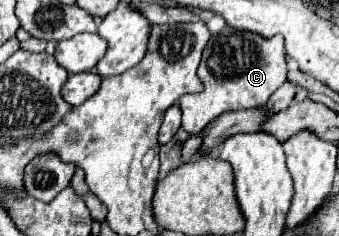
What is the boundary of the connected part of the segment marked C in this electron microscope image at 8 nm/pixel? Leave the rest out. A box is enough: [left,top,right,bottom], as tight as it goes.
[178,26,286,134]

